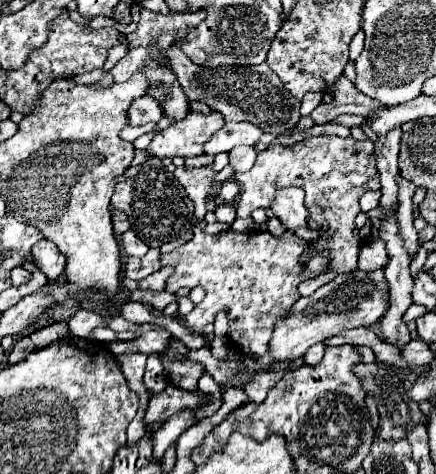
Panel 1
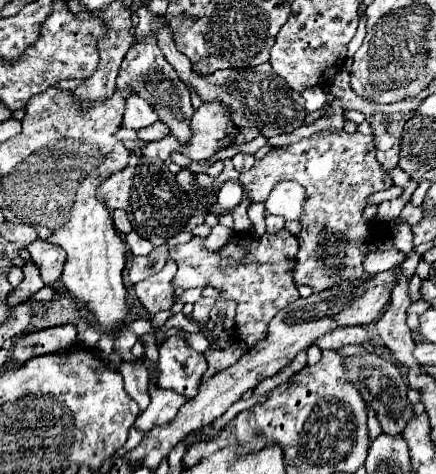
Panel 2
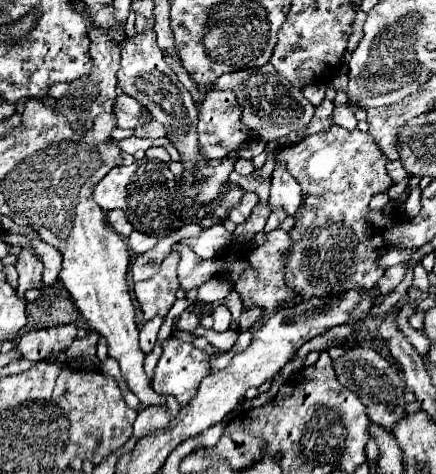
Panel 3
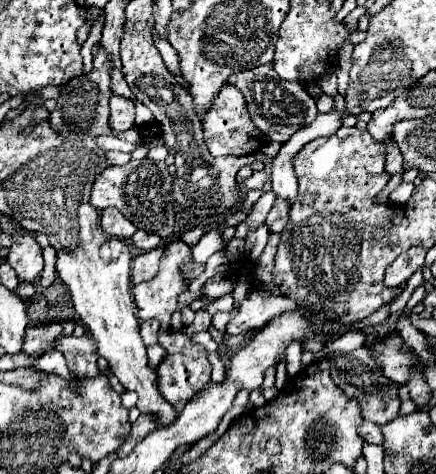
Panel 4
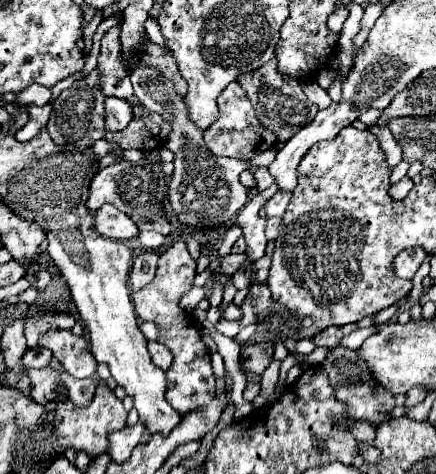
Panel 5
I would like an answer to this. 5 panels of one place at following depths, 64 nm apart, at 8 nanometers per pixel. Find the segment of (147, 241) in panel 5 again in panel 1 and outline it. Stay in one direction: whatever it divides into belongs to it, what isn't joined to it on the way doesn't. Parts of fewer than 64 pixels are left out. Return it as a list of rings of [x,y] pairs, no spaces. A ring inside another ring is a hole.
[[[132,230],[122,234],[122,248],[126,250],[128,256],[144,256],[150,250]]]

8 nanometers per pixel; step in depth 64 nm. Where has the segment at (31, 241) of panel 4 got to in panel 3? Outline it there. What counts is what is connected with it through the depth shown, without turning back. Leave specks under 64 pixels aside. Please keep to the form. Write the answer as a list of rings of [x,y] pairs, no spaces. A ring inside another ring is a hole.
[[[22,248],[16,254],[16,272],[18,272],[18,296],[24,298],[24,292],[28,288],[38,288],[42,282],[42,264],[40,260],[36,260],[36,252],[32,252],[32,248]]]

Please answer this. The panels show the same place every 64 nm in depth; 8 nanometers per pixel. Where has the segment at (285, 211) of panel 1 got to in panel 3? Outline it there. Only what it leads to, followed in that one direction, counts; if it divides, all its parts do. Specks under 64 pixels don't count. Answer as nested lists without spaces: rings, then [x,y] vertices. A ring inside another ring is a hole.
[[[276,166],[272,174],[272,188],[270,188],[270,198],[268,198],[270,208],[284,208],[290,216],[296,214],[298,206],[302,204],[302,188],[294,180],[292,174],[284,166]]]

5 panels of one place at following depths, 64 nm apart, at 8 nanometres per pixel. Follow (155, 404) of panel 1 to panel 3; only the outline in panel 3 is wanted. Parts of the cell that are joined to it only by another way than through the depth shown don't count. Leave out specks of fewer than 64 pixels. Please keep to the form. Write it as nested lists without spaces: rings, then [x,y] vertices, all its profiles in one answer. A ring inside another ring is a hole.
[[[155,345],[152,351],[147,354],[145,360],[144,360],[144,370],[146,372],[146,375],[150,380],[152,380],[154,376],[154,369],[156,367],[156,364],[162,354],[162,348],[160,345]],[[166,396],[166,404],[160,406],[160,408],[144,408],[144,410],[138,410],[138,416],[136,416],[136,422],[134,422],[134,438],[142,438],[146,434],[150,434],[152,430],[160,430],[164,428],[170,420],[174,420],[180,412],[180,404],[172,398],[172,396]]]

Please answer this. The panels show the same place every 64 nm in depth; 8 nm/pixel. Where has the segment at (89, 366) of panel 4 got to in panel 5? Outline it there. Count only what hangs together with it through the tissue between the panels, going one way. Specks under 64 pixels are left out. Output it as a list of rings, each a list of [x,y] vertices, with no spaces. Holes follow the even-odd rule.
[[[52,330],[46,332],[38,346],[52,350],[52,354],[60,360],[66,372],[74,378],[88,378],[96,372],[96,360],[90,354],[90,346],[84,336],[72,334],[72,330]]]

